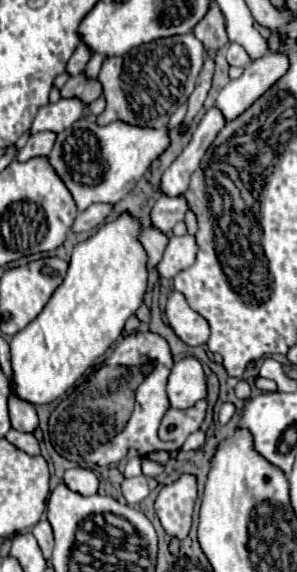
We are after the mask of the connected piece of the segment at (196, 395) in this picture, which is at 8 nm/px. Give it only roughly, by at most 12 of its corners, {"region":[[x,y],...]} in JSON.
{"region":[[198,359],[174,363],[168,399],[188,409],[206,397],[206,377]]}

